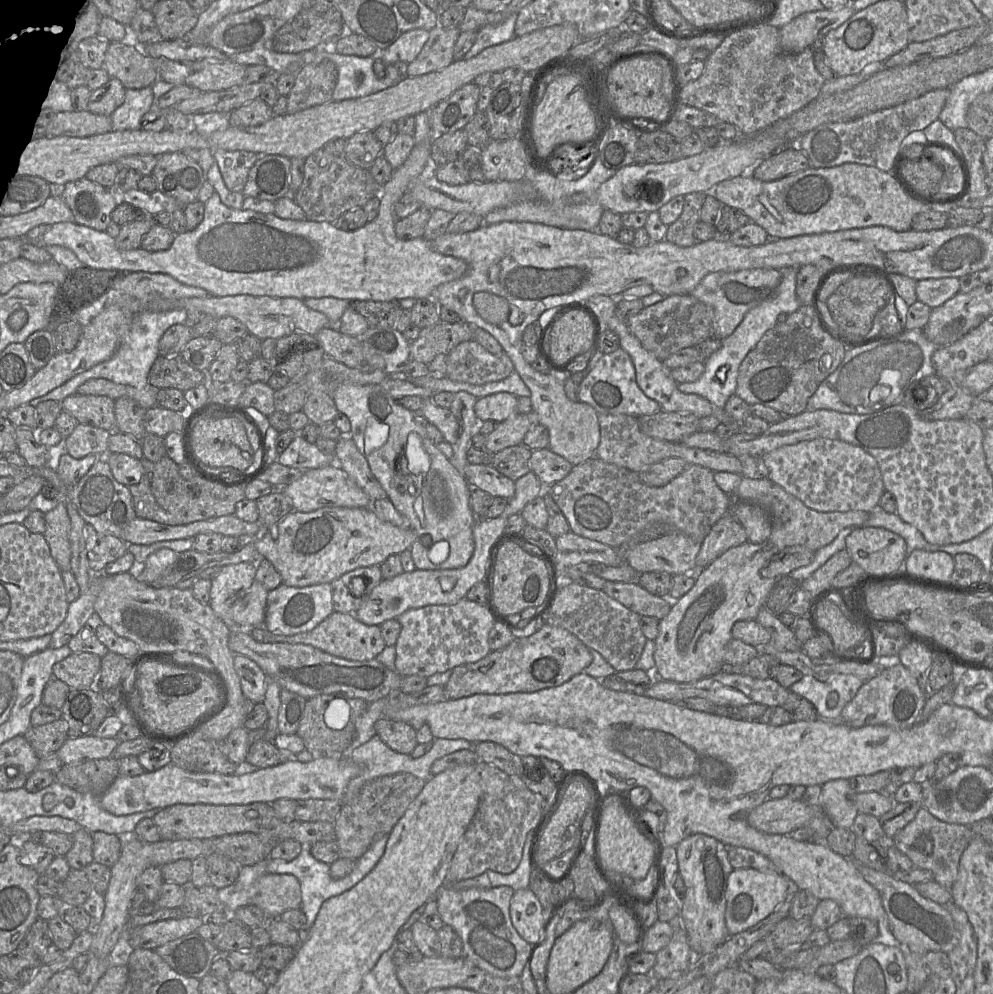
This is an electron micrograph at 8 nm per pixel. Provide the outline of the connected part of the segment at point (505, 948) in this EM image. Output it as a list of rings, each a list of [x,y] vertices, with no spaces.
[[[445,884],[434,895],[438,915],[462,940],[461,957],[496,977],[520,977],[535,950],[535,946],[527,943],[511,922],[509,908],[513,894],[514,890],[509,886],[457,890]]]

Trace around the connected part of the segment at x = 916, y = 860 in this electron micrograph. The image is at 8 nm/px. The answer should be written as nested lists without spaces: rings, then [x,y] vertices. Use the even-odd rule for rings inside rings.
[[[921,807],[917,815],[915,816],[915,818],[910,823],[908,823],[903,829],[901,829],[891,840],[886,840],[886,841],[889,841],[892,844],[894,844],[903,854],[908,856],[910,860],[912,861],[914,867],[929,870],[933,874],[933,880],[935,882],[939,883],[945,888],[950,889],[950,887],[952,886],[952,884],[955,882],[957,878],[959,860],[961,858],[961,855],[963,854],[964,850],[969,845],[973,837],[974,837],[974,833],[970,829],[970,826],[966,826],[962,824],[950,824],[950,823],[943,822],[937,819],[935,816],[933,816],[926,808]]]

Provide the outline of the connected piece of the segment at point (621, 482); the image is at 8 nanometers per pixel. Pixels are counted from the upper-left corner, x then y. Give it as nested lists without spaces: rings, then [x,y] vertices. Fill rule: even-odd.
[[[596,456],[589,458],[588,460],[574,466],[570,473],[562,480],[553,483],[552,485],[545,487],[545,492],[548,493],[556,502],[563,515],[567,519],[570,527],[570,531],[582,536],[584,538],[600,542],[613,548],[619,548],[622,544],[627,544],[628,541],[633,541],[634,544],[638,544],[647,540],[656,539],[672,533],[683,533],[697,542],[704,540],[706,535],[710,532],[712,526],[722,518],[726,513],[730,512],[730,505],[732,503],[732,497],[722,491],[714,480],[714,472],[696,465],[689,464],[677,477],[668,482],[667,484],[659,487],[648,486],[644,484],[638,477],[637,472],[630,471],[626,468],[619,467],[615,464],[607,463]]]

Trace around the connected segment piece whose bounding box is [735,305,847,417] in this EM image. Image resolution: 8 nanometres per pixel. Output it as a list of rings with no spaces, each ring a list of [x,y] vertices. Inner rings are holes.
[[[801,305],[768,330],[742,361],[735,394],[747,404],[761,404],[773,408],[785,417],[807,411],[807,402],[821,383],[833,373],[846,354],[847,348],[827,332],[811,305]]]

